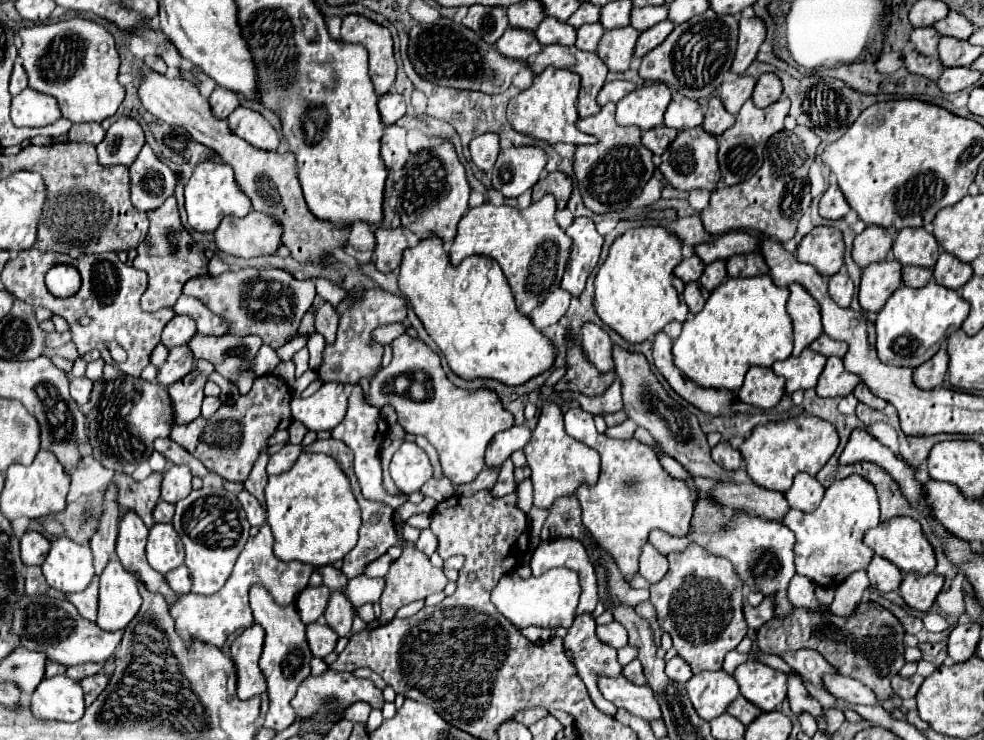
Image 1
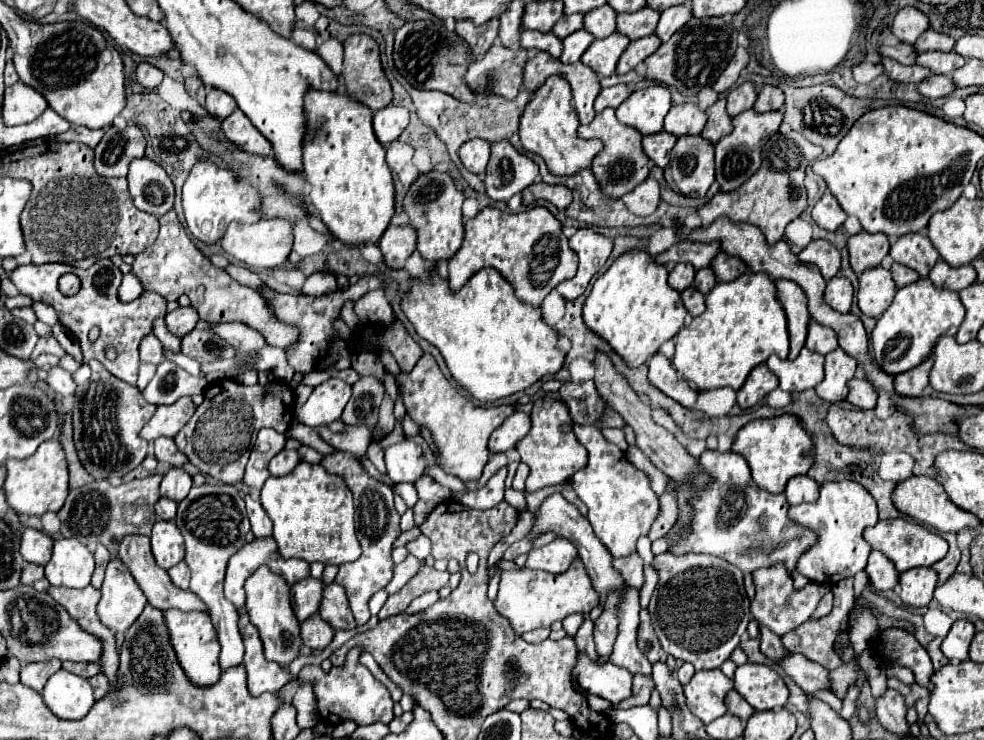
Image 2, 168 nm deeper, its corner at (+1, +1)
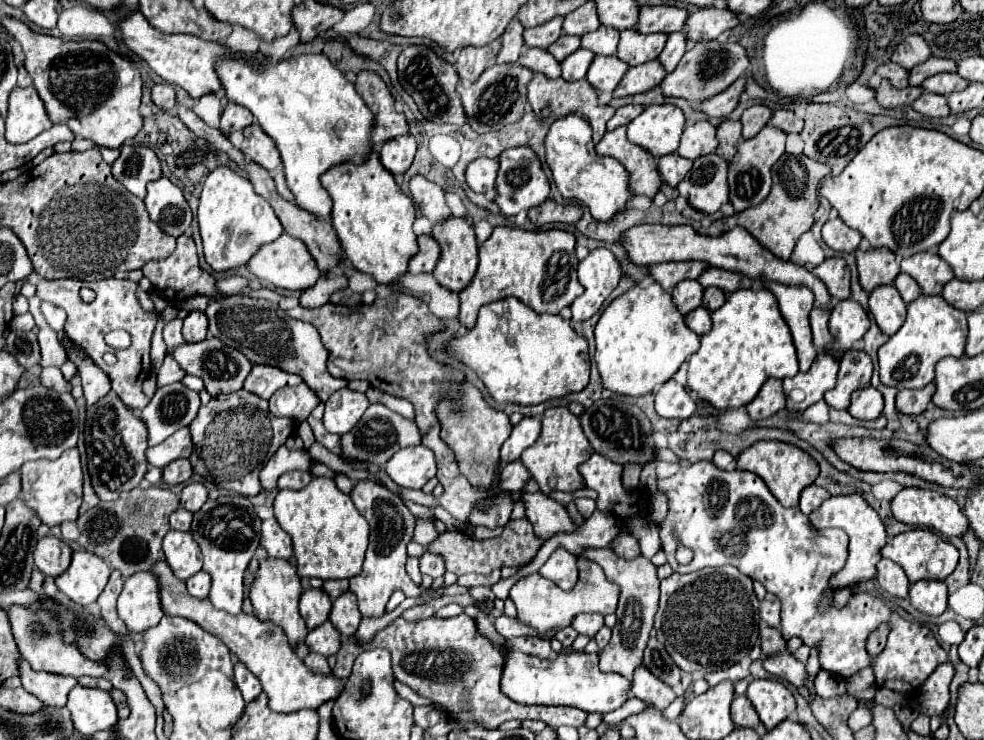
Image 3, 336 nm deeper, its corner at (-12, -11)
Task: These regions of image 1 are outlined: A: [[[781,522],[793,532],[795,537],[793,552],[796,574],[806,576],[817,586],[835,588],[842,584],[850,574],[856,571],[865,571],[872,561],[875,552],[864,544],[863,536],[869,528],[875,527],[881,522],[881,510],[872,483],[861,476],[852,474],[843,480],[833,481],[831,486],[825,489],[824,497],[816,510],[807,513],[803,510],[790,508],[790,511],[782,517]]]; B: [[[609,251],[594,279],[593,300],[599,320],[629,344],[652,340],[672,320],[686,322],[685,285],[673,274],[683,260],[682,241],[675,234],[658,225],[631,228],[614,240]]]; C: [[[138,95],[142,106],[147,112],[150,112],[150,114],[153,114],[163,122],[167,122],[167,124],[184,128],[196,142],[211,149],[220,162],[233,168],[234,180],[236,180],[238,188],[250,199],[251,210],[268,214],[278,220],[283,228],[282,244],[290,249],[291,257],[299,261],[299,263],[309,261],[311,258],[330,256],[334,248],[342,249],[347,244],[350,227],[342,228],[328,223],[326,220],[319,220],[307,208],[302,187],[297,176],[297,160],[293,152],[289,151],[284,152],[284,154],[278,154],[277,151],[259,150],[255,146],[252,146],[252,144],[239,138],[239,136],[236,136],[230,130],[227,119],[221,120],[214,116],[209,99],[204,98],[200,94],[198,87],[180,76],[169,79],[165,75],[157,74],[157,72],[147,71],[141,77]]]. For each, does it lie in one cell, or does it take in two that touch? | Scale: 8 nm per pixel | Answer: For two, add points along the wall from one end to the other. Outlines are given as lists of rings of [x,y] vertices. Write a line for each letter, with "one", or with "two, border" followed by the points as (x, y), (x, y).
A: one
B: one
C: one

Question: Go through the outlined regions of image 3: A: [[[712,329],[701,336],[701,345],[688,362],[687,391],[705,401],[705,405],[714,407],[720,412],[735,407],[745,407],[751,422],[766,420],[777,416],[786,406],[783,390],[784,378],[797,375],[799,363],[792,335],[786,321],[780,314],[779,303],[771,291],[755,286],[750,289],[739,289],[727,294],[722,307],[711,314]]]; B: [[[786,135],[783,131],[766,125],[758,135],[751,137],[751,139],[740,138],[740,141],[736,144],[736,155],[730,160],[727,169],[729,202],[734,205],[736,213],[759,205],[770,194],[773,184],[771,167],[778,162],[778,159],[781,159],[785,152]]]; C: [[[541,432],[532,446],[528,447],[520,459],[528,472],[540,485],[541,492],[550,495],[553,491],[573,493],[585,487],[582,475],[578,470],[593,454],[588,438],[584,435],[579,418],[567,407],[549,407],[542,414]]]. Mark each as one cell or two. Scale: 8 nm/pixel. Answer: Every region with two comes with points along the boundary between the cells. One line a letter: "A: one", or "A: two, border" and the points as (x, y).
A: two, border (782, 380), (770, 377), (759, 388), (752, 400), (744, 406)
B: one
C: one

